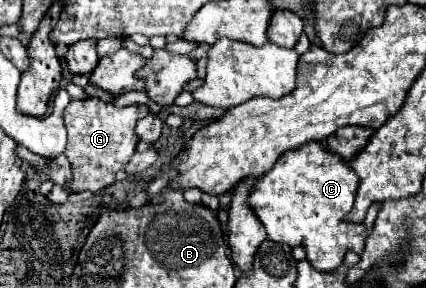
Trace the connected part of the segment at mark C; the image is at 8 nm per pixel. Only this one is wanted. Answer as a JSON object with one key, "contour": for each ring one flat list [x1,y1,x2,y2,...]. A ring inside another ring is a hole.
{"contour":[[309,142,297,150,287,150,267,174,255,180,257,190,255,188,251,190,249,206,265,226,269,240,287,244,287,246,303,246,307,252,307,260,315,270,331,272,341,266,347,250,361,254,365,246,363,236,359,236,359,224,343,222,345,214,353,206,357,184,359,184,359,178,355,176,355,172,351,172,351,166,345,160,339,160,335,154,327,152,323,144]]}

